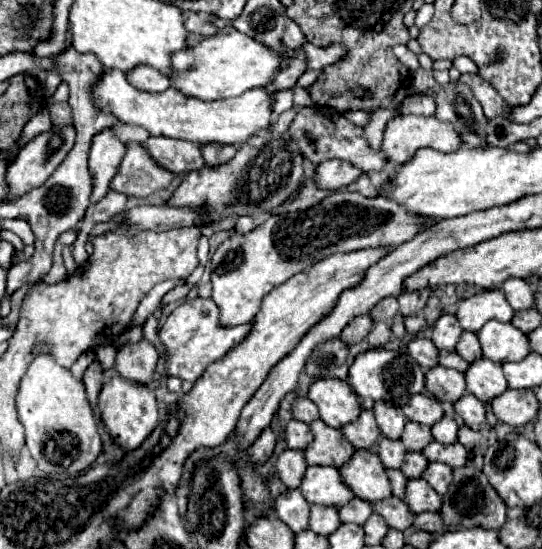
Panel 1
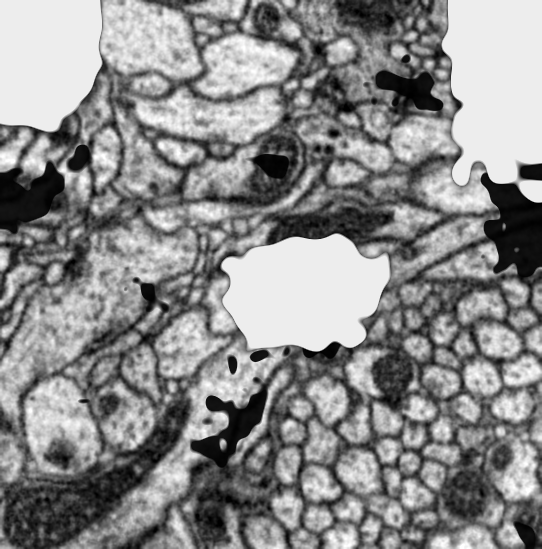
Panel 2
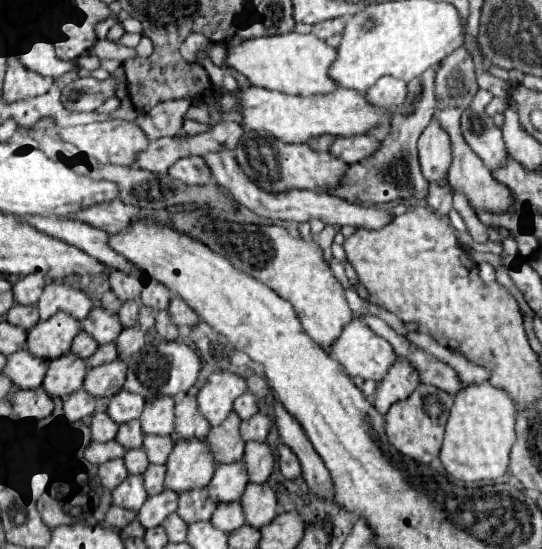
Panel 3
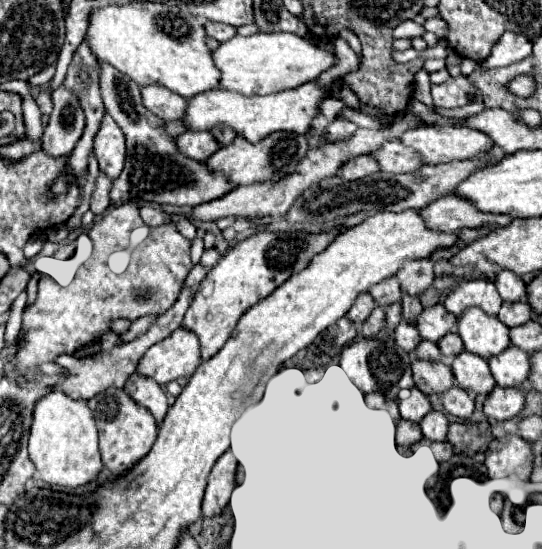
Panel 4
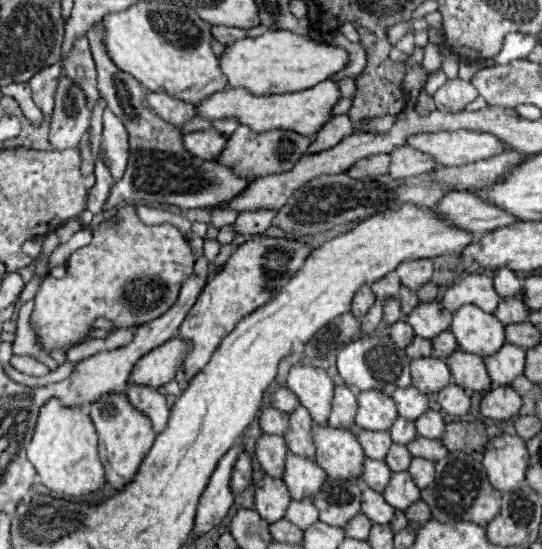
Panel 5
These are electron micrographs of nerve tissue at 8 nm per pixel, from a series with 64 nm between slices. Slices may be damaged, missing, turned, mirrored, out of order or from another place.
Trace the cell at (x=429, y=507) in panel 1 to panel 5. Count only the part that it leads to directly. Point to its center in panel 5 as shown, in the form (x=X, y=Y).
(x=402, y=492)

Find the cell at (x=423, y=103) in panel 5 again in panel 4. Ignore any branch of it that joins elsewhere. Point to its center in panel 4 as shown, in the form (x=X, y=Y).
(x=422, y=84)

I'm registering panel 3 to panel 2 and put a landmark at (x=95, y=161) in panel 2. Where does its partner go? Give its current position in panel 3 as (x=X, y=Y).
(x=446, y=161)

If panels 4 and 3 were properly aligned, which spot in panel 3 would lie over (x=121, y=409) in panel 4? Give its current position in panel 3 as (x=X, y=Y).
(x=420, y=409)

